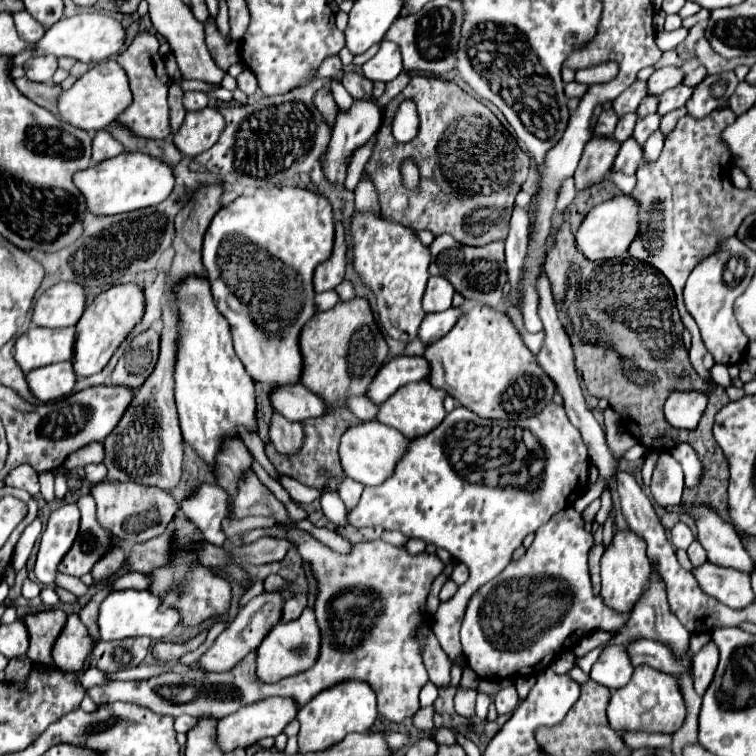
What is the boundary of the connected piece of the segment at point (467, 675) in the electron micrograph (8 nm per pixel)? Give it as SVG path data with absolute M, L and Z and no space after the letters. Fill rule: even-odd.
M466 667L463 670L462 677L460 680L461 688L477 689L479 682L480 679L473 670L471 670L469 667Z

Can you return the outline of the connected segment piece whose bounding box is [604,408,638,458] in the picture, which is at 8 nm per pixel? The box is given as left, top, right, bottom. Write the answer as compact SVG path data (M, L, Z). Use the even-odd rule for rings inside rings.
M612 408L604 410L604 422L606 422L606 440L616 458L620 458L634 444L638 444L638 440L632 438L628 432L618 434L618 414Z

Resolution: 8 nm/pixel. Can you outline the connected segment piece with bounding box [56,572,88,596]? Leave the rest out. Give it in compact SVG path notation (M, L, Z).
M56 574L56 586L64 588L64 590L70 590L74 596L82 596L88 592L88 586L84 586L80 582L80 578L74 578L74 576L66 576L66 574Z

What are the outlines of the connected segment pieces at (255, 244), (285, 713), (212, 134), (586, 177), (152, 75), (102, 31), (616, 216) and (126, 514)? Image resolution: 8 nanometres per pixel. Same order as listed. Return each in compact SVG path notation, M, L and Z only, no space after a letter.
M272 188L256 190L252 196L240 196L232 204L218 210L204 236L204 268L212 286L214 302L220 314L228 320L234 350L246 372L266 394L284 384L298 384L302 374L300 330L316 314L314 304L314 268L326 262L334 246L332 204L326 196L306 188Z
M272 696L260 702L248 704L218 722L218 744L224 752L232 752L234 748L248 748L266 736L276 738L296 718L296 710L298 710L296 700L284 698L284 696Z
M216 108L186 112L184 124L174 136L174 144L184 156L196 156L214 146L222 130L224 118L218 114Z
M592 136L584 148L582 160L576 168L576 190L584 190L600 180L612 168L620 144L612 136Z
M138 32L130 42L130 46L124 52L120 52L116 58L116 62L124 68L130 80L130 90L134 96L132 104L124 110L124 114L116 118L116 124L128 126L132 134L140 138L152 138L152 140L164 140L166 136L170 136L170 116L168 116L168 102L166 102L170 78L164 70L164 58L158 56L158 46L160 42L154 34Z
M86 10L86 12L80 12L76 16L70 16L70 18L64 18L52 24L46 30L46 34L40 38L40 42L36 42L36 48L26 48L20 54L16 54L14 64L22 66L28 58L44 56L44 54L54 54L58 58L70 56L80 62L102 62L120 50L120 46L124 44L124 36L126 36L124 28L114 18L100 14L100 12Z
M616 196L600 206L594 206L586 218L582 220L578 232L574 234L576 238L576 248L580 254L584 254L588 260L610 260L610 258L620 258L628 250L630 242L638 234L638 210L636 202L630 196Z
M104 480L104 482L100 482L100 484L96 484L92 488L92 496L94 496L96 504L98 504L96 518L98 518L100 526L104 526L110 534L114 534L118 538L120 538L120 530L122 530L122 526L126 524L128 518L142 516L142 514L148 514L152 510L158 512L158 524L148 526L148 528L144 528L140 532L128 532L126 534L128 540L142 540L142 542L146 542L146 540L150 540L154 536L160 536L166 530L166 526L172 522L172 518L174 518L174 514L178 510L178 502L168 492L164 492L160 488L154 488L154 486L134 484L134 482L108 482L108 480Z

